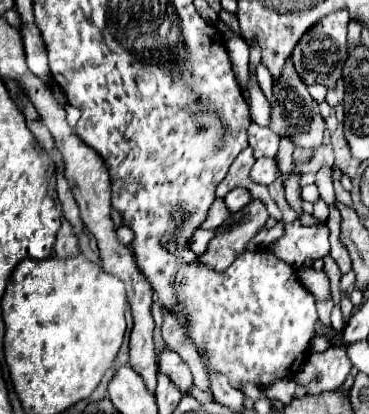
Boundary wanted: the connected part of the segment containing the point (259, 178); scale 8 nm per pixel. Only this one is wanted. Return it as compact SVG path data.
M257 160L251 168L251 180L257 184L271 184L275 180L275 160Z

